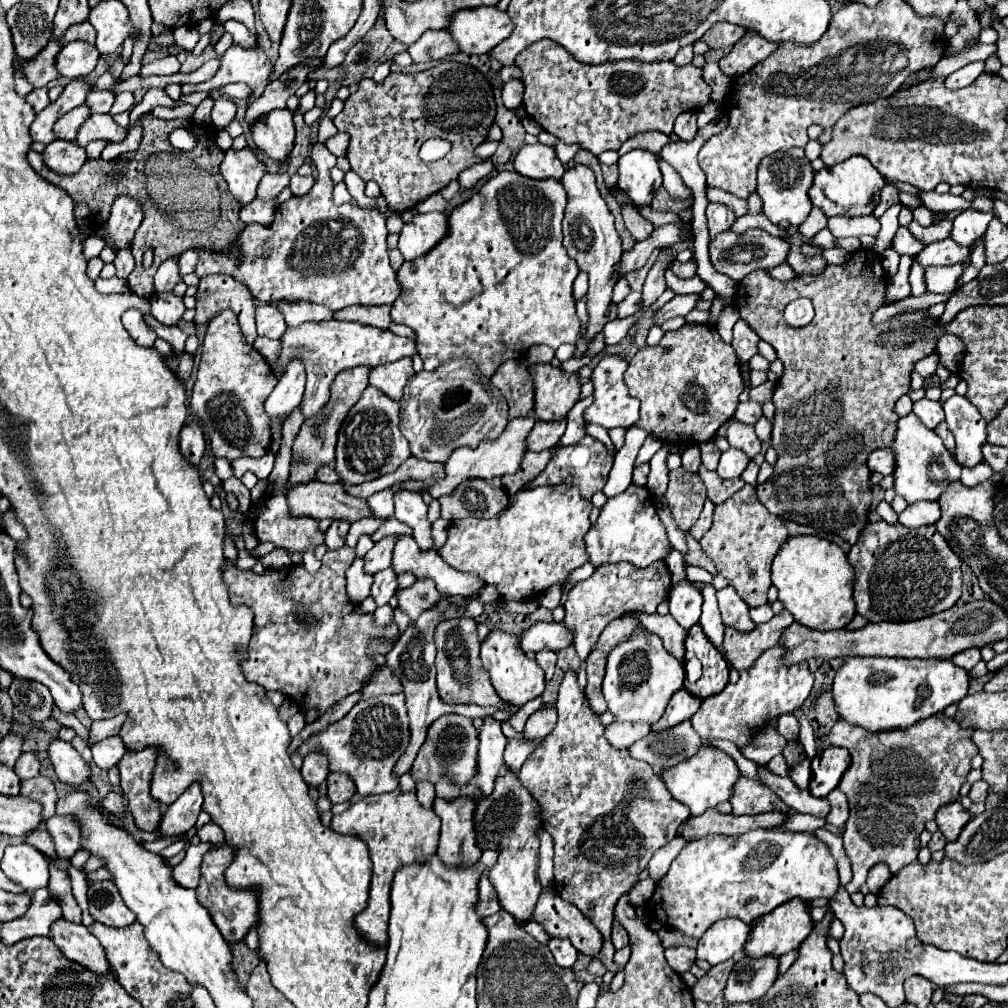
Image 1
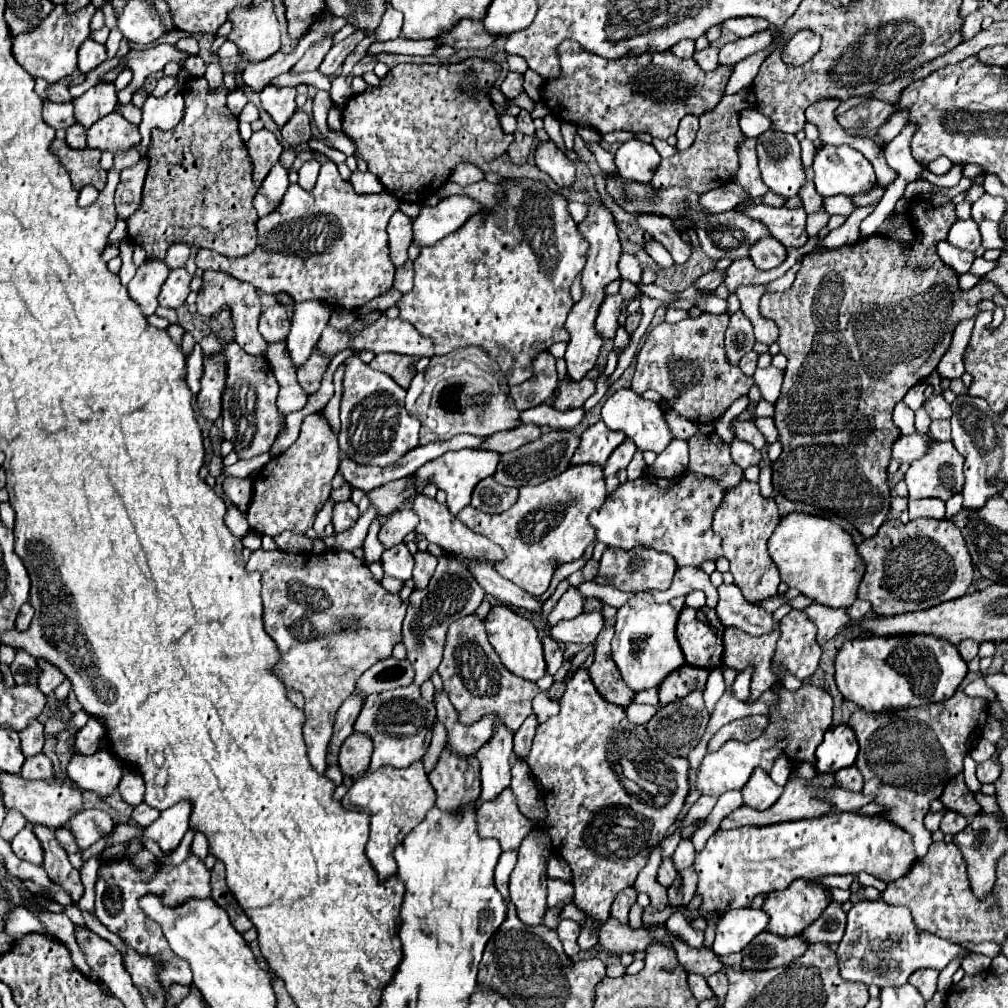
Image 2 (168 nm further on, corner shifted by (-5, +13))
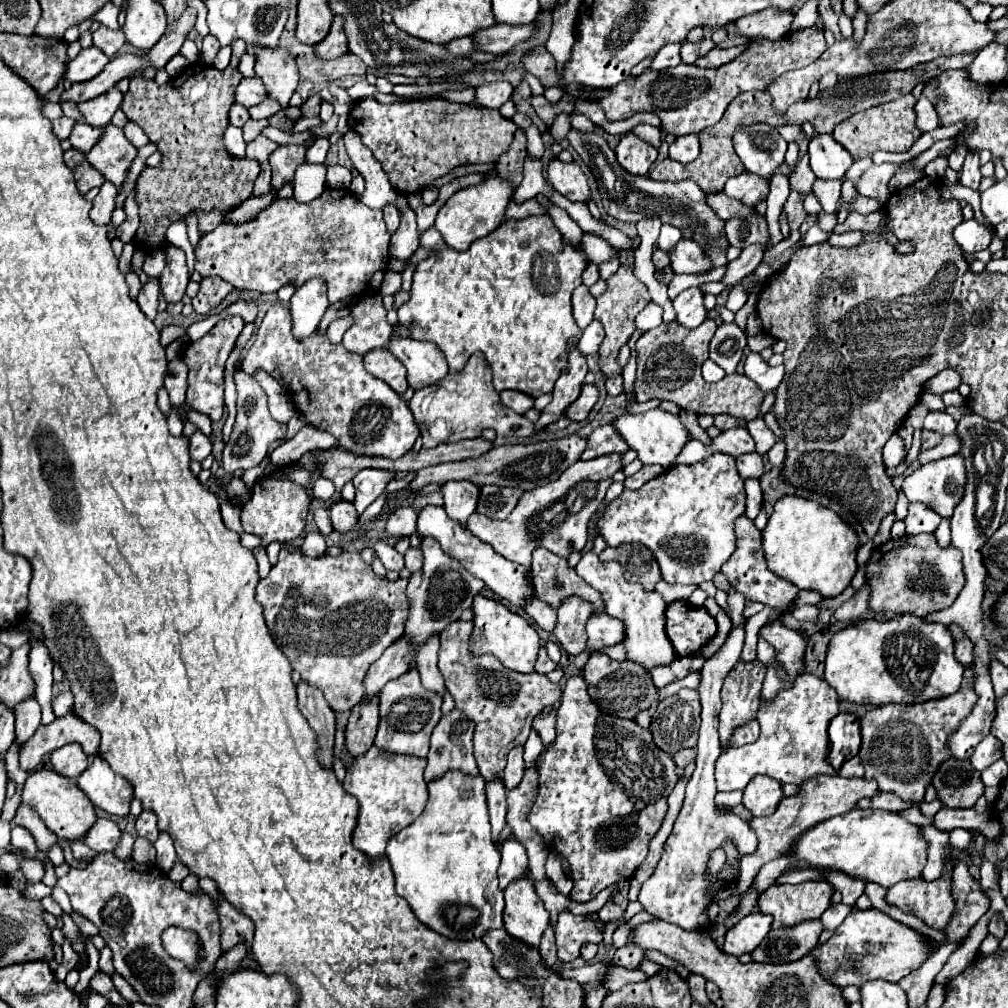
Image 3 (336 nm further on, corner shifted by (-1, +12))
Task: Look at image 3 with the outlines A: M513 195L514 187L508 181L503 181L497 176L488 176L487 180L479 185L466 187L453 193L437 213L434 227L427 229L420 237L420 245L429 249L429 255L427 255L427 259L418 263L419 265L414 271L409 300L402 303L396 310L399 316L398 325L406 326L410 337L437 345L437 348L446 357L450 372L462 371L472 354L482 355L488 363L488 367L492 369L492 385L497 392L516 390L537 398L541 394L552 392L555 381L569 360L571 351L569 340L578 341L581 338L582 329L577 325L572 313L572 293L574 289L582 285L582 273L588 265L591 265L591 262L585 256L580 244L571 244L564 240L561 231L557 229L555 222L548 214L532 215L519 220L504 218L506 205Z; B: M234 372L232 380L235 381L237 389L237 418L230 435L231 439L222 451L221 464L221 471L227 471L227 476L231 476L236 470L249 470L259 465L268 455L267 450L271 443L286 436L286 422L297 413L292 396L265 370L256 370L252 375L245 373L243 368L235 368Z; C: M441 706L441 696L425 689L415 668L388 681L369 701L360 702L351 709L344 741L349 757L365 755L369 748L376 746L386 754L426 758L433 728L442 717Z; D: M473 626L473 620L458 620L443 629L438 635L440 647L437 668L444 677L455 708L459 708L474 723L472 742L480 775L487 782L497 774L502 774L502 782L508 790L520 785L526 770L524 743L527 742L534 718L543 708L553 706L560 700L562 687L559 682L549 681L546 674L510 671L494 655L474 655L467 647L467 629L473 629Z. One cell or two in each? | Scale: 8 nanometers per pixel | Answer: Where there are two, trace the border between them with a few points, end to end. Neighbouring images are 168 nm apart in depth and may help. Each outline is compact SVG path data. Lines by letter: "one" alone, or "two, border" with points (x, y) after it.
A: two, border (504, 218), (491, 232), (477, 238), (465, 250), (457, 250), (450, 246), (434, 227)
B: two, border (253, 375), (267, 397), (269, 413), (276, 420), (285, 423)
C: two, border (378, 694), (378, 720), (373, 740), (374, 745)
D: two, border (523, 745), (517, 744), (506, 755), (506, 764), (501, 771), (502, 773)

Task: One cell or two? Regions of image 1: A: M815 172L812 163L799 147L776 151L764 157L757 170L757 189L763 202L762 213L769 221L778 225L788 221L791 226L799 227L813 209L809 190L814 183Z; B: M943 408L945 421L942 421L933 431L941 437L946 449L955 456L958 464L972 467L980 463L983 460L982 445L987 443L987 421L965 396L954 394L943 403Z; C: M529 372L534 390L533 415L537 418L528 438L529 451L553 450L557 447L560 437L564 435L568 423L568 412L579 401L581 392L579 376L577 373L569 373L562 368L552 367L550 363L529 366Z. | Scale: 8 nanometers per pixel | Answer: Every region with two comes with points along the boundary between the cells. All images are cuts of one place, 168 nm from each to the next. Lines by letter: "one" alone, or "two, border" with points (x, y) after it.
A: one
B: two, border (945, 419), (947, 428), (955, 441), (953, 454)
C: two, border (566, 417), (563, 416), (560, 419), (554, 420), (537, 420)

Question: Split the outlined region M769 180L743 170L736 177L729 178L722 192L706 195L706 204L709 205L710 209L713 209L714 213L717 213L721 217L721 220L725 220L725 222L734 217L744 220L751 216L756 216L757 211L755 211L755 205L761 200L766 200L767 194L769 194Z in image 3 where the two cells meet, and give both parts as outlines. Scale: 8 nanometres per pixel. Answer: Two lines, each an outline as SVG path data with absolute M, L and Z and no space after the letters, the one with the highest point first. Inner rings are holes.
M743 170L736 177L729 178L722 192L727 197L755 208L761 200L766 200L769 194L769 180Z
M723 192L706 195L706 204L709 205L710 209L713 209L714 213L717 213L721 217L721 220L725 220L725 222L734 217L744 220L757 214L755 208L745 205L737 199L727 197Z

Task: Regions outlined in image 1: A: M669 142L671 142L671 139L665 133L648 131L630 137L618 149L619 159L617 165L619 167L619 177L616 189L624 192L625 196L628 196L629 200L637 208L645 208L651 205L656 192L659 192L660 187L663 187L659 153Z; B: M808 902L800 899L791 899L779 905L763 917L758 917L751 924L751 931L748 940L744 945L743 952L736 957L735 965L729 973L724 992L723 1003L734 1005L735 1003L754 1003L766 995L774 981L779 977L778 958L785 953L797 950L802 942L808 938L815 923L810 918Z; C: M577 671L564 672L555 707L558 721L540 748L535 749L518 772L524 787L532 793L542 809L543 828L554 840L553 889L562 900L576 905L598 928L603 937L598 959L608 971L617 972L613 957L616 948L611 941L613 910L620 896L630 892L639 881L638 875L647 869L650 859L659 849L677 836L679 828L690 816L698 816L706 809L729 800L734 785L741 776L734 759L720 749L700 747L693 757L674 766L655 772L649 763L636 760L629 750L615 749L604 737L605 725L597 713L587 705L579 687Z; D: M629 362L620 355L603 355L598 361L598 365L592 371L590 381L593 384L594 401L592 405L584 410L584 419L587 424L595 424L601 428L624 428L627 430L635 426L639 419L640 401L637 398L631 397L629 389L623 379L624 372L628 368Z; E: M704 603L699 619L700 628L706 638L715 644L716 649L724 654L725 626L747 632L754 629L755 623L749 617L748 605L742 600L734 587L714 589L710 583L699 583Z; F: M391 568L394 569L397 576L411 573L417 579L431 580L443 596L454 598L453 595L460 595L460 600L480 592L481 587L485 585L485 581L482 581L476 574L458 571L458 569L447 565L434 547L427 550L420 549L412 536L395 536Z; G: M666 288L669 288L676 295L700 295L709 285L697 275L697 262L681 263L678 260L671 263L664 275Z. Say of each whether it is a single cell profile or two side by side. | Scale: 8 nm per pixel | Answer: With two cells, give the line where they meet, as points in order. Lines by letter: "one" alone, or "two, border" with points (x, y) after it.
A: two, border (658, 154), (646, 148), (638, 147), (619, 156)
B: two, border (741, 955), (751, 958), (769, 955), (777, 958)
C: two, border (658, 773), (667, 791), (674, 798), (685, 804), (691, 815)
D: one
E: two, border (716, 591), (714, 594), (724, 626)
F: one
G: two, border (671, 267), (670, 269), (680, 278), (696, 276)

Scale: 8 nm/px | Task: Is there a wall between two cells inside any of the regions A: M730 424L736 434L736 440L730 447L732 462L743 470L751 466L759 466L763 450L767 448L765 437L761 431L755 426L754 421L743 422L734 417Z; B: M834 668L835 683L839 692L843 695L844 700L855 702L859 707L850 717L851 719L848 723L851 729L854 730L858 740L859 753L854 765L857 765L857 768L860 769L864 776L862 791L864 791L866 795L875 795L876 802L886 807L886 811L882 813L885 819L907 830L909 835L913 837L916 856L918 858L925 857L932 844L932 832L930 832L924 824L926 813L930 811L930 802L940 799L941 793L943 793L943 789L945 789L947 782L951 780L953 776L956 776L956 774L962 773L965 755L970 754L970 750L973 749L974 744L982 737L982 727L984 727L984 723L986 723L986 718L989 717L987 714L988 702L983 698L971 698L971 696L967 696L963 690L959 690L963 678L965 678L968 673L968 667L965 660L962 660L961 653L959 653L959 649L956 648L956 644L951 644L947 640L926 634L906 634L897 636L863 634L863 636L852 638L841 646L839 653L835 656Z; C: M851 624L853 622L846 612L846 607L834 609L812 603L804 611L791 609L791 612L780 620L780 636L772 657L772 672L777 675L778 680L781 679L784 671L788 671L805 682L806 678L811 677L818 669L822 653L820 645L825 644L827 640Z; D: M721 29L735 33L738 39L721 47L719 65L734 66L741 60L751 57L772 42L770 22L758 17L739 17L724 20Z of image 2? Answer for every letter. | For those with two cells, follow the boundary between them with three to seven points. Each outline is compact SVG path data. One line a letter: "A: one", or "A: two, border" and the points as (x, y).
A: two, border (736, 439), (750, 443), (762, 451)
B: two, border (958, 688), (946, 700), (930, 702), (924, 705), (878, 712), (859, 709)
C: two, border (804, 611), (816, 627), (815, 638), (819, 645)
D: two, border (769, 29), (753, 34), (738, 38)

